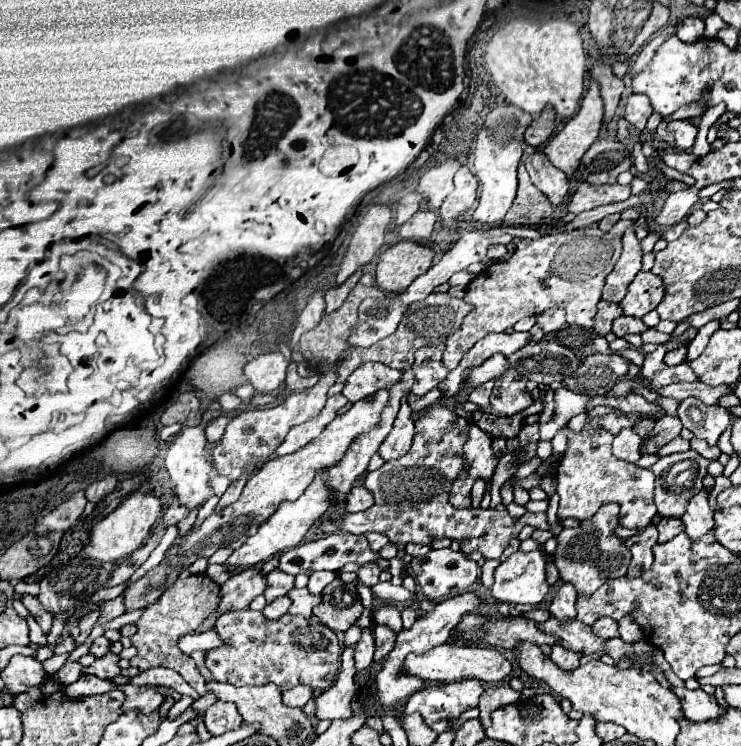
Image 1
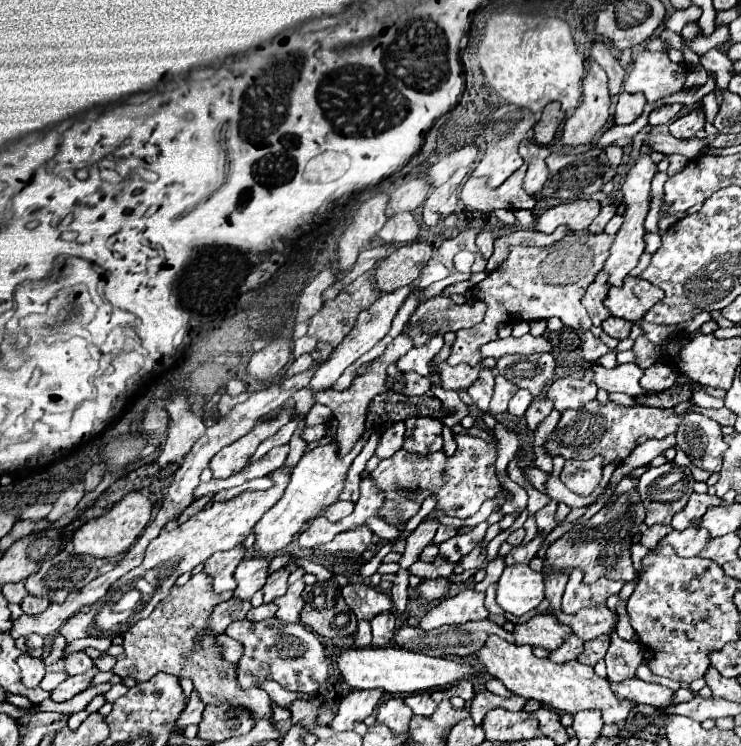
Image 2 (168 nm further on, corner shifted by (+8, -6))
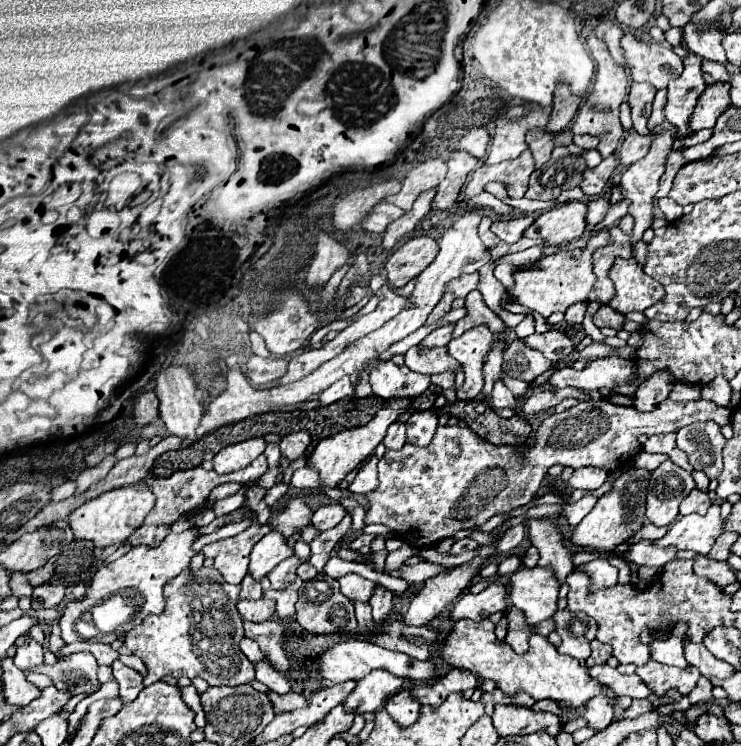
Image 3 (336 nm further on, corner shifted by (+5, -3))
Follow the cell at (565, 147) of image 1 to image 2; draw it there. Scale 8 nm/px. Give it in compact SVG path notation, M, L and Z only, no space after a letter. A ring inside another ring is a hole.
M590 61L590 71L582 81L584 97L578 109L566 119L562 129L562 143L566 147L586 145L602 129L610 115L610 95L606 87L606 73L596 63Z

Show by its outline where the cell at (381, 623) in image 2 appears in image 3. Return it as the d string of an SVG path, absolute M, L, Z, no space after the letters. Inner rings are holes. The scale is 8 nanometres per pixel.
M375 586L373 596L369 598L369 604L373 608L373 620L377 624L383 624L385 618L389 616L389 610L393 608L393 592L389 592L383 586Z

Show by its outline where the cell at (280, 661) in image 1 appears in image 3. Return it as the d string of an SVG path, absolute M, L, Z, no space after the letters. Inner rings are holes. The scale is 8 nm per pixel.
M265 620L261 624L255 622L245 622L245 636L251 640L259 642L259 648L265 654L265 660L279 672L291 674L291 660L287 658L287 652L283 648L285 644L285 634L279 622L275 620Z

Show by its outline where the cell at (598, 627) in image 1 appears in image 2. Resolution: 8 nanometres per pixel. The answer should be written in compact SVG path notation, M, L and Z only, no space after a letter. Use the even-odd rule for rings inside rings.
M600 635L592 641L584 643L584 651L578 655L578 661L584 665L596 665L608 651L610 645L610 637L608 635Z

